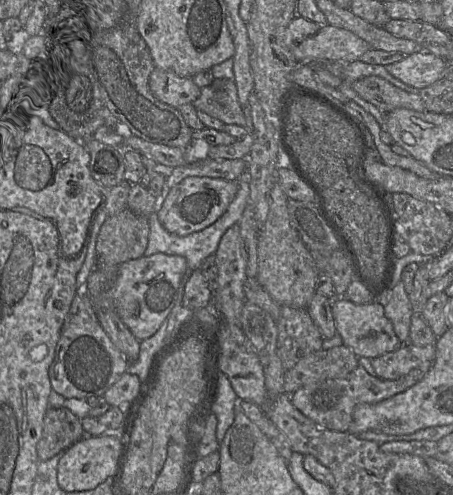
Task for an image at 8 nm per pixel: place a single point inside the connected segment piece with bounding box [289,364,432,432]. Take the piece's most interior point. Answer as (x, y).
(330, 403)

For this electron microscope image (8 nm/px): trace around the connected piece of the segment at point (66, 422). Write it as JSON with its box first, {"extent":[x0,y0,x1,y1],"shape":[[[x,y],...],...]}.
{"extent":[36,408,85,461],"shape":[[[48,408],[43,421],[43,432],[36,449],[39,460],[46,461],[85,437],[81,420],[67,408]]]}

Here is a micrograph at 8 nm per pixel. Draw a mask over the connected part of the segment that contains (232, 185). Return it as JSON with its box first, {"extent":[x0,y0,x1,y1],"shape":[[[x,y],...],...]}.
{"extent":[157,176,238,236],"shape":[[[188,176],[170,188],[157,211],[163,227],[178,236],[198,232],[220,218],[238,191],[237,181],[219,178]]]}

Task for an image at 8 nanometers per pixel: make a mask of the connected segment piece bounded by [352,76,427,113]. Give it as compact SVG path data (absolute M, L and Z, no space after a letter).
M379 76L362 77L352 84L352 88L359 96L384 113L397 108L427 111L418 93L402 90Z

